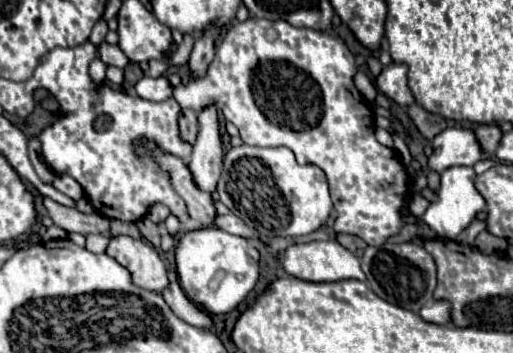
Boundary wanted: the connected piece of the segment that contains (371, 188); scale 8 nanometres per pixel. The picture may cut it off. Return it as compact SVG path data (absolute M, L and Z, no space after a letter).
M249 17L247 21L243 23L235 23L227 33L225 37L221 39L221 43L217 45L217 51L215 51L215 59L207 71L207 75L203 79L189 79L187 85L179 85L173 93L173 97L177 99L177 103L181 107L189 107L193 111L201 111L207 103L215 103L221 113L225 115L227 121L231 121L239 133L241 133L241 139L247 143L247 145L257 145L257 147L289 147L295 157L297 157L297 163L299 165L317 165L319 169L325 171L327 175L327 183L329 183L329 193L331 193L331 201L333 201L333 209L337 213L335 217L335 225L333 225L333 231L337 233L353 233L357 237L361 237L367 245L383 245L387 241L387 237L391 235L397 235L401 231L401 227L405 225L403 221L403 209L405 209L405 201L409 197L409 187L411 187L411 181L409 181L409 173L405 169L405 165L401 163L401 159L397 157L397 153L385 145L381 145L377 139L375 139L375 133L373 133L373 111L369 107L369 103L361 97L361 93L357 91L357 87L353 85L353 75L355 75L355 59L351 55L351 51L345 47L345 43L331 31L315 31L315 29L305 29L305 27L293 27L289 25L287 21L269 21L269 19L257 19L257 17Z

